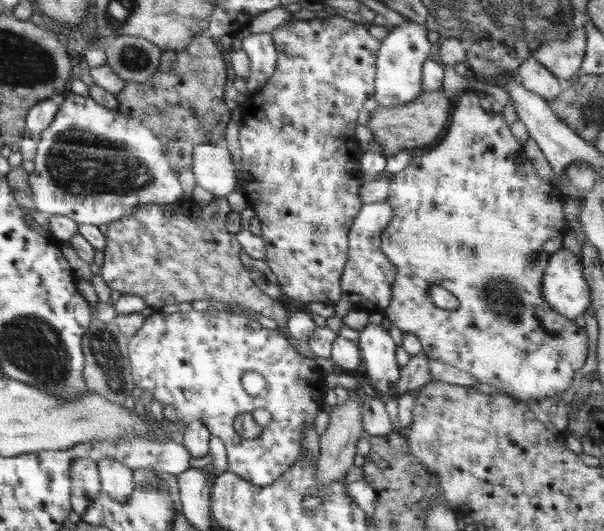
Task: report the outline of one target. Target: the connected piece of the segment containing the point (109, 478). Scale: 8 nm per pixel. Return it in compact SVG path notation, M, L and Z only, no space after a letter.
M103 457L97 463L102 490L108 492L115 502L127 502L135 488L132 470L121 461L109 457Z

